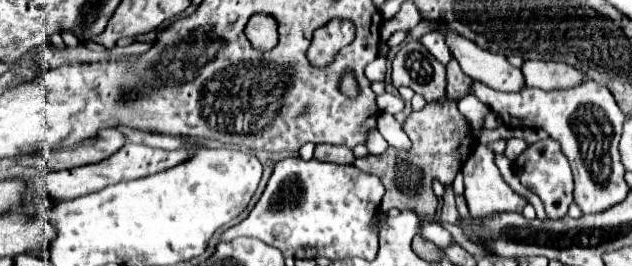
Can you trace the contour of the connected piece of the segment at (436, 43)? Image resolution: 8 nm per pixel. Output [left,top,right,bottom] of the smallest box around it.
[419,31,451,65]

